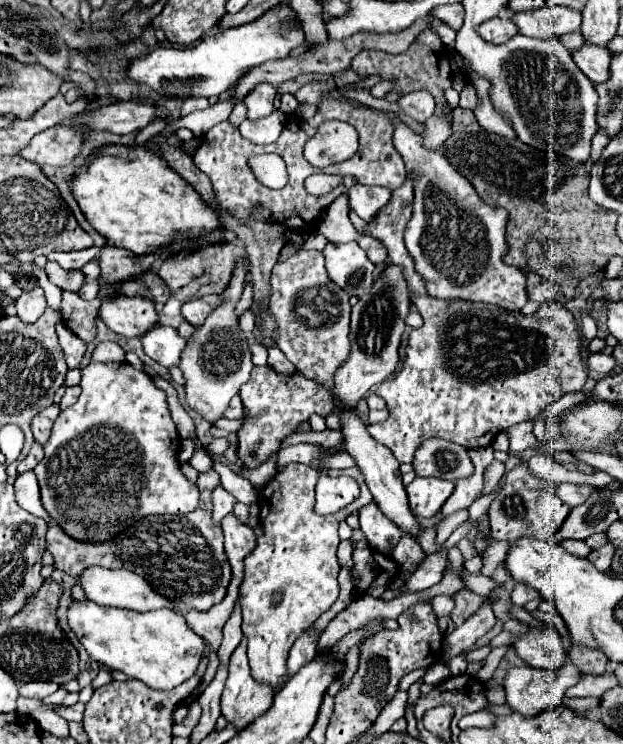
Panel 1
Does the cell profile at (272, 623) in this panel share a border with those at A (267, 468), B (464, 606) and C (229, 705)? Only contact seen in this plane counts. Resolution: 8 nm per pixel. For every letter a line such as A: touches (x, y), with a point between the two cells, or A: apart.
A: touches (268, 480)
B: apart
C: touches (250, 667)

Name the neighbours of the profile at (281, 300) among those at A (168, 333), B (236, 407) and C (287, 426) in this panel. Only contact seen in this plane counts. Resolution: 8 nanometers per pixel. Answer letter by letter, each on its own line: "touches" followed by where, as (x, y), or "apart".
A: apart
B: apart
C: touches (311, 378)

